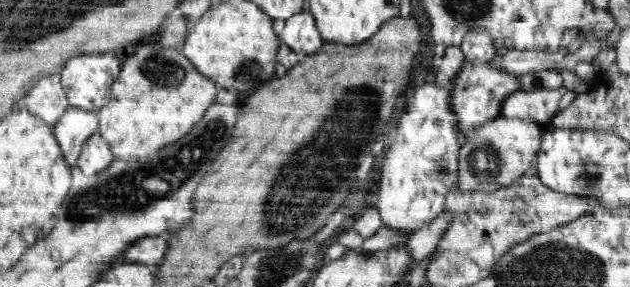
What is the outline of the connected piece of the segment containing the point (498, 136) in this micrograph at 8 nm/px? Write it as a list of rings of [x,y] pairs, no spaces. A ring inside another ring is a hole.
[[[500,115],[493,121],[479,126],[459,149],[459,165],[457,184],[463,190],[497,190],[500,186],[510,186],[515,179],[523,177],[527,169],[531,169],[537,157],[546,128],[538,122],[525,119],[507,119]]]

